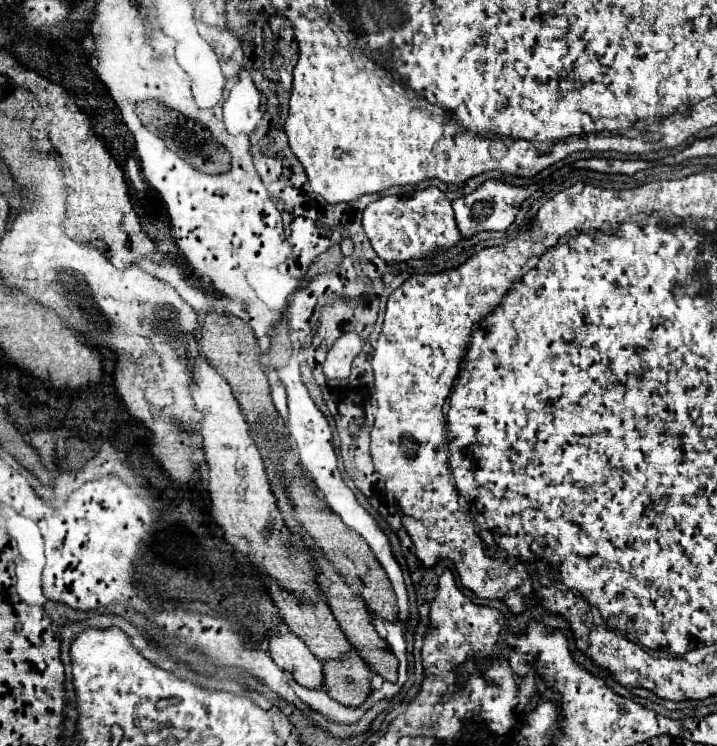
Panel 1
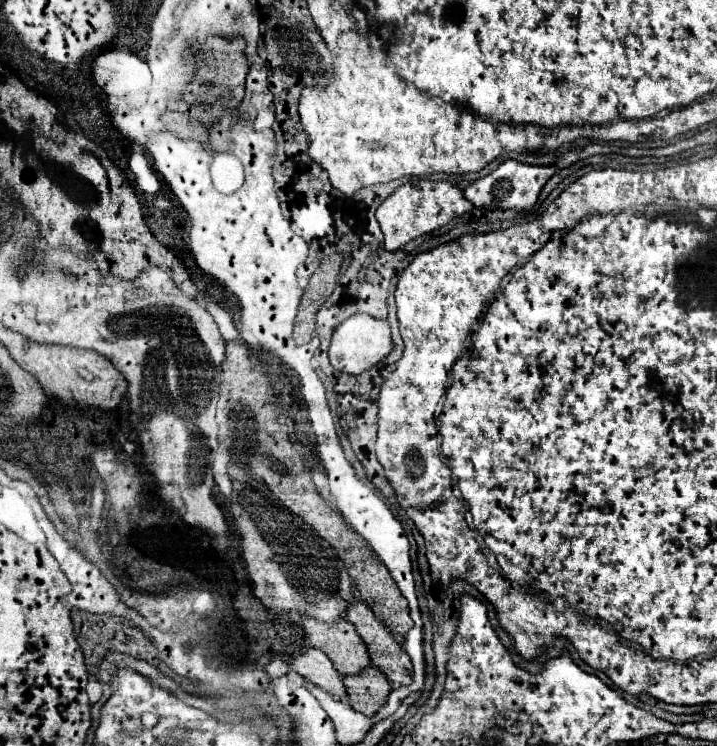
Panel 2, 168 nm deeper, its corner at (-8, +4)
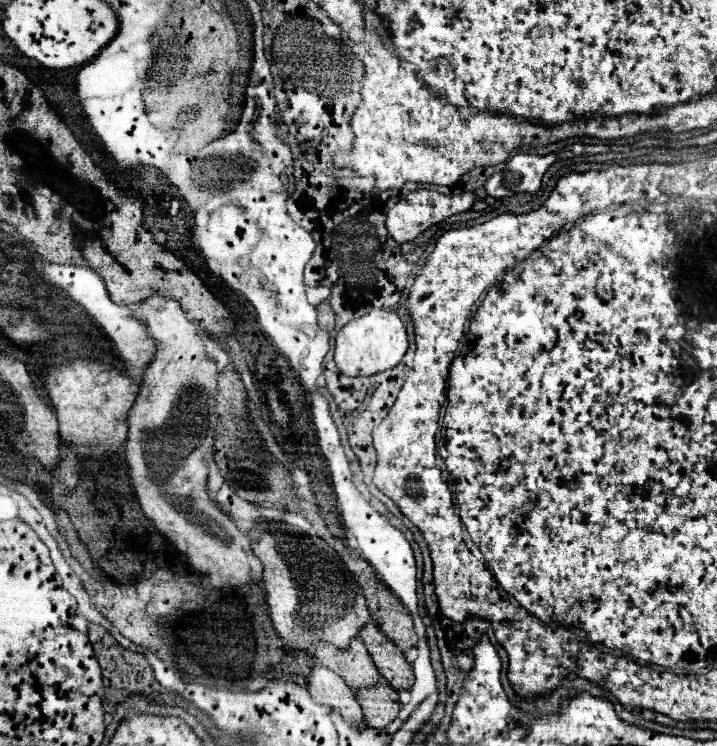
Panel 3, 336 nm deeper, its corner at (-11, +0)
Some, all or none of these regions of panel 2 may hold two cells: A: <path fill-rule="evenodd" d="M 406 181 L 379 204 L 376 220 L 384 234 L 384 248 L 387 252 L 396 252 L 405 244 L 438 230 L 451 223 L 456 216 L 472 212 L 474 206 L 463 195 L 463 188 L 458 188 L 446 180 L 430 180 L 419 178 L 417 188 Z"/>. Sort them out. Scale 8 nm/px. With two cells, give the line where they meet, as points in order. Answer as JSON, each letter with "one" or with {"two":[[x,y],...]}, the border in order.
{"A":"one"}

